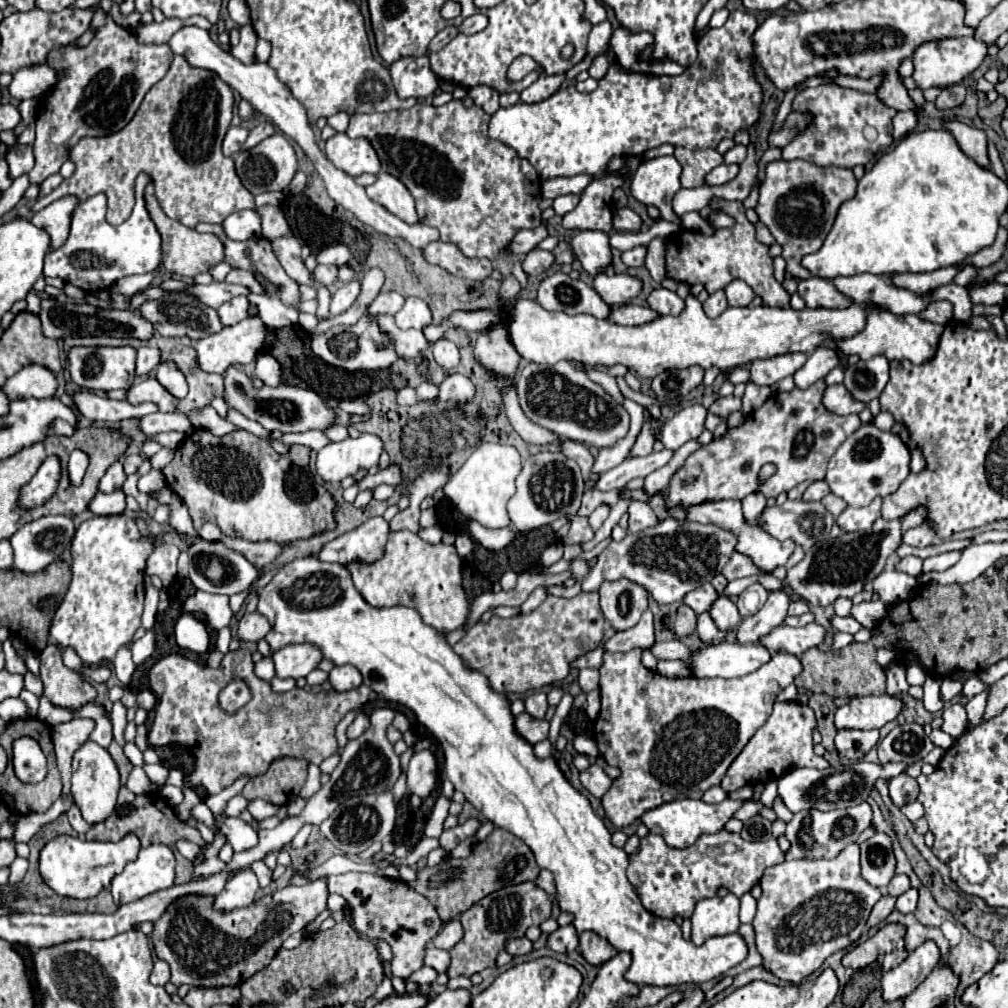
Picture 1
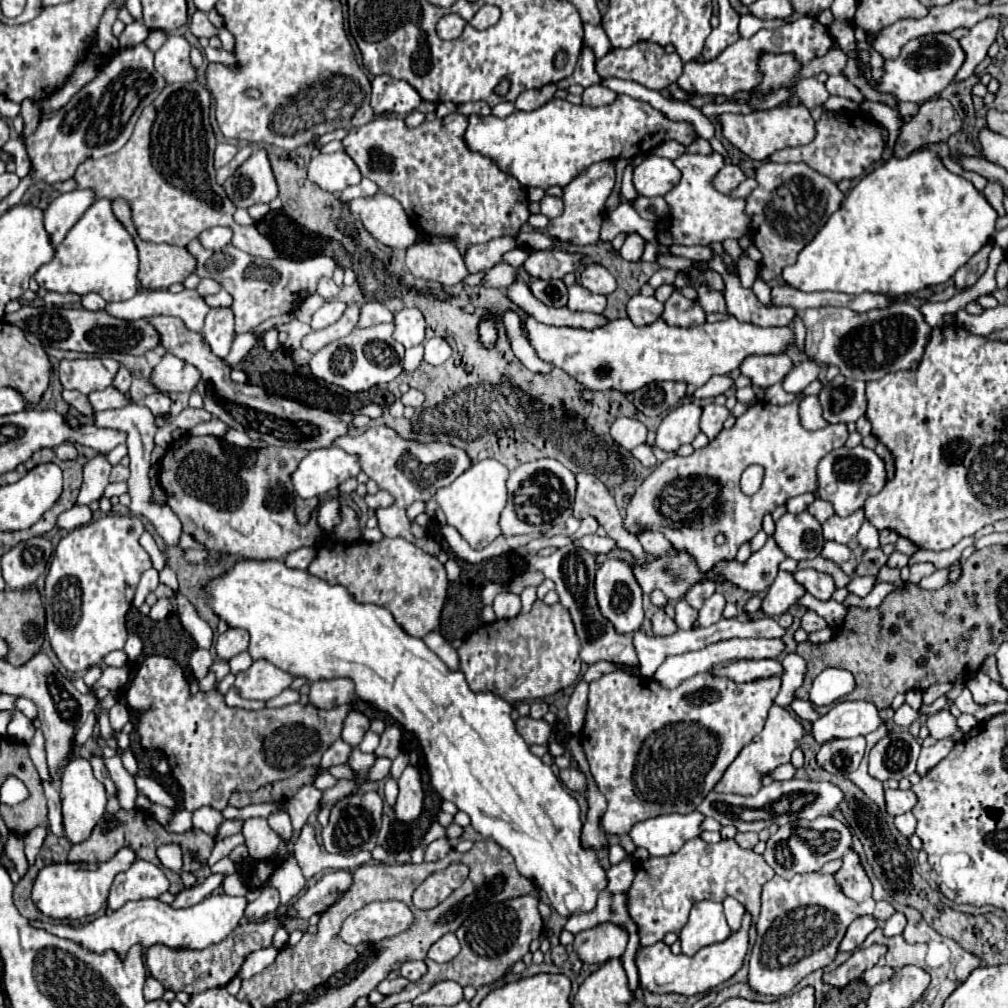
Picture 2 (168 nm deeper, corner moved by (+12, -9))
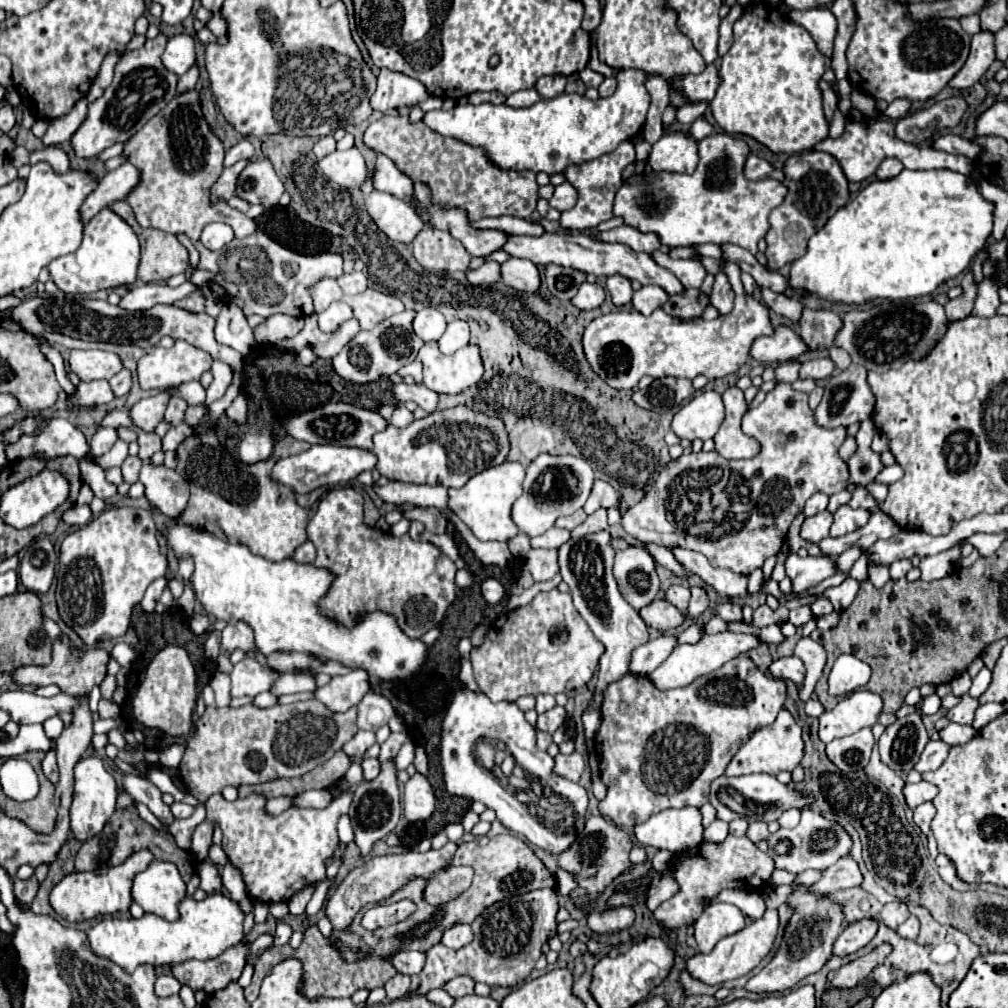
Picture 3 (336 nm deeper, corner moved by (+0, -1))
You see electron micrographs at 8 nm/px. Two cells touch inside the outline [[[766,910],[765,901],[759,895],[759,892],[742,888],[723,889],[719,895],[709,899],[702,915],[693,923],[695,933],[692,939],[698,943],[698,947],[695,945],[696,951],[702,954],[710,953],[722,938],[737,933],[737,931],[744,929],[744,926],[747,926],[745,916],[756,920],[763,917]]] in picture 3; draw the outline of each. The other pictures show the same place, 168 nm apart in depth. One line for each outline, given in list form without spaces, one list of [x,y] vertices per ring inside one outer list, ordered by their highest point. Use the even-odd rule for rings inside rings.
[[[723,889],[719,895],[709,899],[709,904],[713,902],[724,902],[735,905],[740,909],[743,915],[754,920],[763,917],[767,910],[765,901],[759,895],[759,892],[749,891],[747,889]]]
[[[724,902],[707,903],[702,915],[693,923],[695,933],[692,939],[698,943],[695,949],[708,954],[722,938],[741,931],[744,926],[747,926],[745,915],[735,905]]]

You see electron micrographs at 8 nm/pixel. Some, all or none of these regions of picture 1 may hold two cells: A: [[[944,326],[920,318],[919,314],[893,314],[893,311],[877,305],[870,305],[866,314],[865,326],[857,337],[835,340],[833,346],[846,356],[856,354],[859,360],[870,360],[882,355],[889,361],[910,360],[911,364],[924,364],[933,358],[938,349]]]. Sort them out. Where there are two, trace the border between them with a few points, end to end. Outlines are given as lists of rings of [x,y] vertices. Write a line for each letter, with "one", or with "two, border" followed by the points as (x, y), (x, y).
A: one

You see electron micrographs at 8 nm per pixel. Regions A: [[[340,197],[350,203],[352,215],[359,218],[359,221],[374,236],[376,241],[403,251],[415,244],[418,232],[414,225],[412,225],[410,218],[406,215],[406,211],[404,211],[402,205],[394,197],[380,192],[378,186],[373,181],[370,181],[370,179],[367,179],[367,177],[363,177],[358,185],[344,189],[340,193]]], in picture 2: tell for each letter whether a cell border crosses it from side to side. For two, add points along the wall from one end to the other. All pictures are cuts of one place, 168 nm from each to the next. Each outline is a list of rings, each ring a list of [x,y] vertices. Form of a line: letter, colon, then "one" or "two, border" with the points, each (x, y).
A: two, border (379, 192), (366, 197), (352, 198), (348, 201)

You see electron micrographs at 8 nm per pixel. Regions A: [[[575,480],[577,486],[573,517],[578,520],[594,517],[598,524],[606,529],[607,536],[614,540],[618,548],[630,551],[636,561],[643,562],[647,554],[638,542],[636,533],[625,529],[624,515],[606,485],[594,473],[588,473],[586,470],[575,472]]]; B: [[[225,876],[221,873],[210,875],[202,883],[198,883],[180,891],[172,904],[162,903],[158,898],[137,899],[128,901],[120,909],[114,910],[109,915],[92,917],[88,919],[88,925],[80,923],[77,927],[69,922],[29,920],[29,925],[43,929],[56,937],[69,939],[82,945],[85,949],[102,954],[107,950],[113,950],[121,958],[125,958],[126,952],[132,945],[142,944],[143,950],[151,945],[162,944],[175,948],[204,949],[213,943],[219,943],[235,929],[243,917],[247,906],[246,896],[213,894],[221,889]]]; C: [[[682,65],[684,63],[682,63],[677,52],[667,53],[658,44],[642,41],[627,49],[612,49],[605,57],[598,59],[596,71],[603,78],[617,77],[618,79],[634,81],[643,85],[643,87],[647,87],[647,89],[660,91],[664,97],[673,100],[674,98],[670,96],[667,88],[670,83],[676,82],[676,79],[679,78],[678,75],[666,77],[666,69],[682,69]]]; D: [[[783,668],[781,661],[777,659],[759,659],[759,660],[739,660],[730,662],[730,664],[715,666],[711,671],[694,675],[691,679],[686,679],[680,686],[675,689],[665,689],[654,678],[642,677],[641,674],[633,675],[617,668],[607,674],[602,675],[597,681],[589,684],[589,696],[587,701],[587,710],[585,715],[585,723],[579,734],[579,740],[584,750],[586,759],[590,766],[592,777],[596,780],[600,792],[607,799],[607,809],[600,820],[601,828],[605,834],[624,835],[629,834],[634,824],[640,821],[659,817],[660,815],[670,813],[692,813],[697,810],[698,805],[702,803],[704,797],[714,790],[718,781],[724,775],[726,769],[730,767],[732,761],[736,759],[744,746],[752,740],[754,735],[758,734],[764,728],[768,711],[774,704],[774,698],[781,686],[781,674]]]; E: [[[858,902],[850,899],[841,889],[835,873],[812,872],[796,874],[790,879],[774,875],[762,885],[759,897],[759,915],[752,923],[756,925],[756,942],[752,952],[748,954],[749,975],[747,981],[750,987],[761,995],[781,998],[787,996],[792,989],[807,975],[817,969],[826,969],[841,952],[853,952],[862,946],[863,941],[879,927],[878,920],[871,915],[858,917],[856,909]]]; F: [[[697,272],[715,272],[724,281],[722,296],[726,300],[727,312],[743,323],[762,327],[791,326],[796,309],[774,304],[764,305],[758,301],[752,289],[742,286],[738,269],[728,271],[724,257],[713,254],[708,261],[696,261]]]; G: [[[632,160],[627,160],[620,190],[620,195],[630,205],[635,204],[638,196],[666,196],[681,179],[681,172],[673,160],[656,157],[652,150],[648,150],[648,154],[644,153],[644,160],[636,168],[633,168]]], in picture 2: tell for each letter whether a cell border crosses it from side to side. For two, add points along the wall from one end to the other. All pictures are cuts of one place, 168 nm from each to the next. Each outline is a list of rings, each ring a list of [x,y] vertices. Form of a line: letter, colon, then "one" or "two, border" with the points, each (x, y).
A: one
B: two, border (212, 894), (186, 908), (174, 908), (170, 905)
C: one
D: two, border (708, 672), (714, 676), (722, 676), (736, 682), (754, 680), (773, 674), (780, 676)
E: two, border (857, 916), (849, 924), (839, 942), (839, 950)
F: one
G: two, border (633, 168), (631, 180), (634, 190), (639, 195)

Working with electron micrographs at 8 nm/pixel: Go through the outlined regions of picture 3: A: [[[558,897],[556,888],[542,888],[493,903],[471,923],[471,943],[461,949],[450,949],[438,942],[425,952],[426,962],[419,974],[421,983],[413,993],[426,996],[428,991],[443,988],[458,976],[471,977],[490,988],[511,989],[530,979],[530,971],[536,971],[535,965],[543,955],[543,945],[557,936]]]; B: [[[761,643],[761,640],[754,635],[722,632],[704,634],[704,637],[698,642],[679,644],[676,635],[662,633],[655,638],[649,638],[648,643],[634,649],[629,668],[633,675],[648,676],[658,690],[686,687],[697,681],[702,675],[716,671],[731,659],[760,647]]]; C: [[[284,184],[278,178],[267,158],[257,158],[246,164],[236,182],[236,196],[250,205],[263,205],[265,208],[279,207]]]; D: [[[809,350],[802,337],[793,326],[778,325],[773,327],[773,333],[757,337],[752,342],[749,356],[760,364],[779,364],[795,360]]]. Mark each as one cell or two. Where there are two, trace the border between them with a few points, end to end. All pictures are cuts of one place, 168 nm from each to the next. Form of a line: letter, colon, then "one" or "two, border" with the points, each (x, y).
A: one
B: two, border (679, 644), (654, 670), (646, 675)
C: one
D: one

